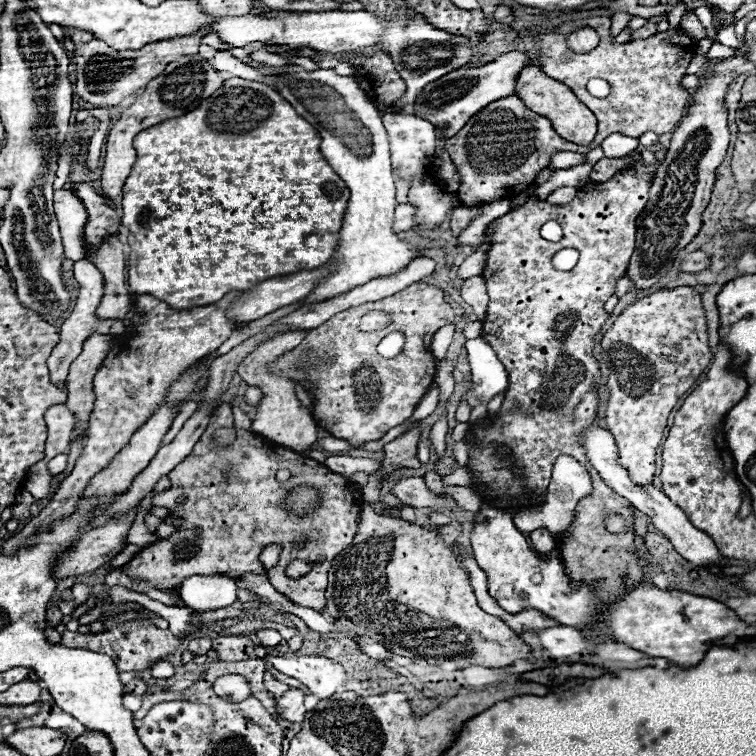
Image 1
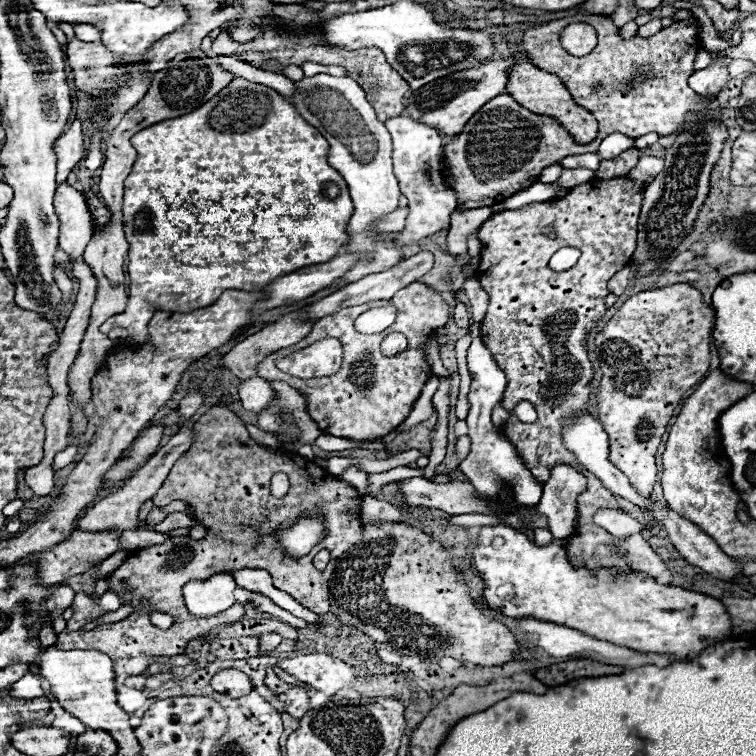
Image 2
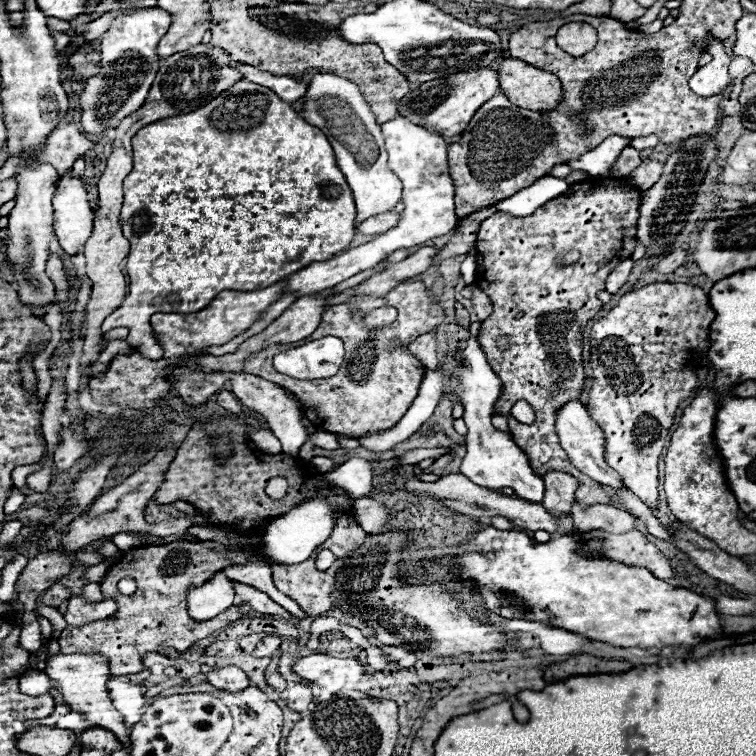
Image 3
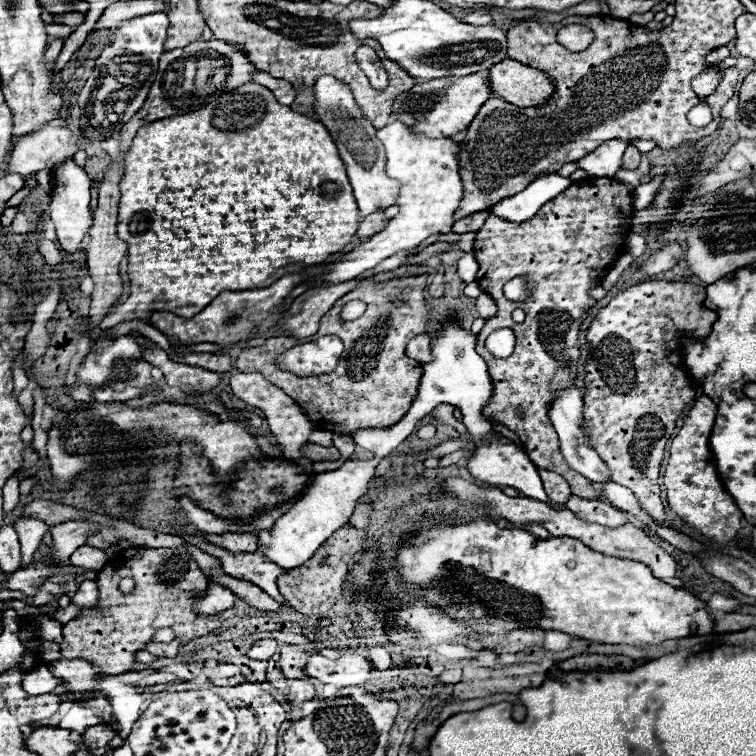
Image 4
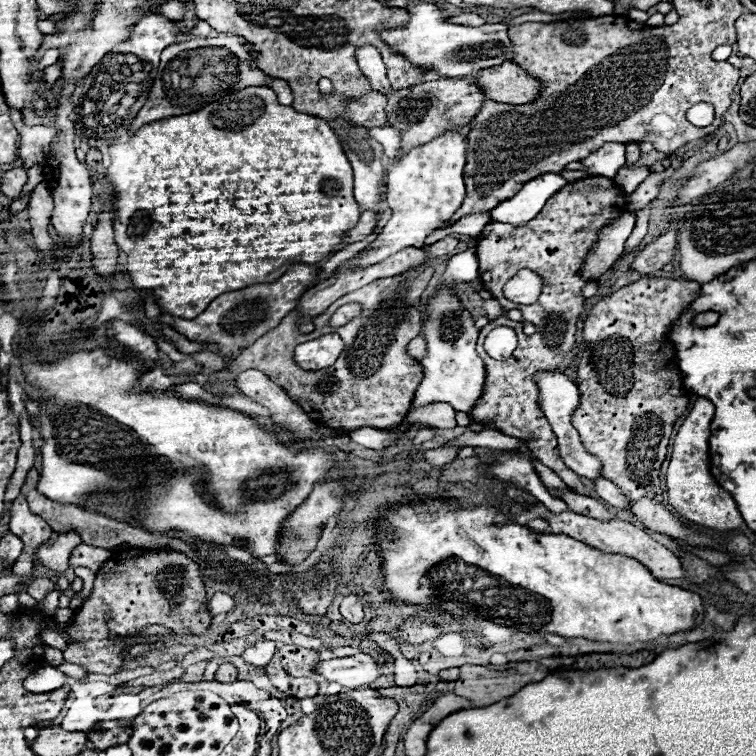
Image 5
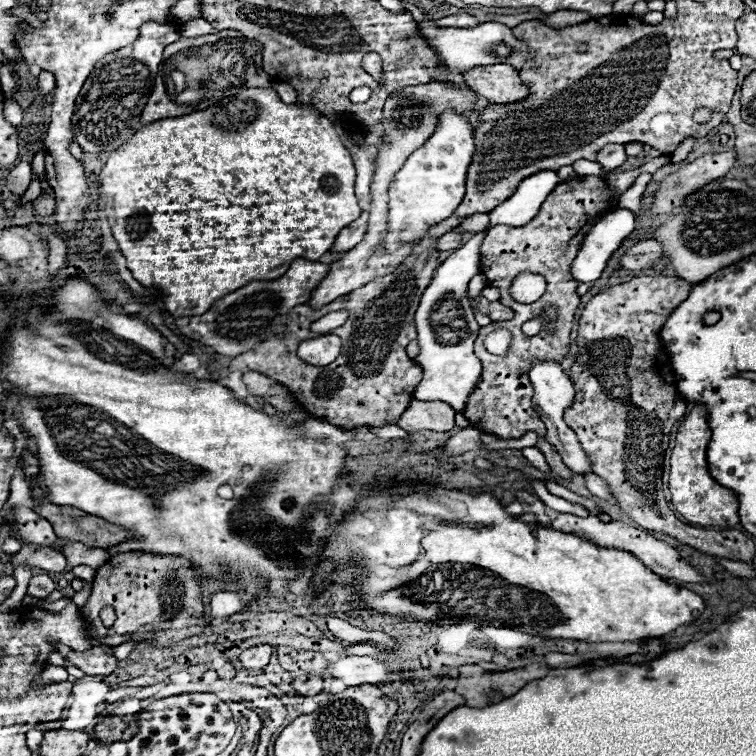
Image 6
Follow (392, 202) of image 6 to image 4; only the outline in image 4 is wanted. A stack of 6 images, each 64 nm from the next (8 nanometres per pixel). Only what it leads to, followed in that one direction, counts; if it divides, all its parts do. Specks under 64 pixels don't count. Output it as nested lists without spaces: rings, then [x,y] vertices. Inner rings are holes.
[[[392,120],[384,128],[380,128],[378,138],[382,140],[386,156],[388,156],[386,172],[392,178],[400,180],[402,184],[400,194],[396,198],[396,206],[400,208],[400,212],[390,220],[386,230],[372,236],[368,242],[362,242],[352,252],[344,254],[342,260],[334,262],[330,268],[326,264],[308,266],[304,284],[316,282],[316,286],[330,286],[336,282],[352,280],[360,272],[366,272],[374,268],[376,264],[380,264],[384,258],[400,250],[416,248],[428,236],[452,232],[452,224],[456,222],[454,212],[462,200],[462,182],[458,176],[458,160],[456,160],[460,146],[452,142],[450,138],[430,139],[415,134],[400,120]]]

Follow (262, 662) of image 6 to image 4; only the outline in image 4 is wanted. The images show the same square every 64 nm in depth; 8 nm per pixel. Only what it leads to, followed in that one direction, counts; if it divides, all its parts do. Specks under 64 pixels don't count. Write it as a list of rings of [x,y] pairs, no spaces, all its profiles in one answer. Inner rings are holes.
[[[272,638],[258,640],[258,642],[254,642],[254,646],[250,648],[248,658],[252,658],[252,660],[270,660],[272,654],[276,652],[276,648],[278,648],[278,642],[272,640]]]

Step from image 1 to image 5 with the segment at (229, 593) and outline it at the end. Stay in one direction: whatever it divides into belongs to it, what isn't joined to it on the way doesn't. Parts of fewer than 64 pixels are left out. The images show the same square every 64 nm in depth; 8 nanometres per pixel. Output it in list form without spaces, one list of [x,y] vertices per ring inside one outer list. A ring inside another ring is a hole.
[[[216,592],[208,602],[208,610],[212,616],[220,614],[220,612],[228,612],[234,608],[234,599],[227,593]]]

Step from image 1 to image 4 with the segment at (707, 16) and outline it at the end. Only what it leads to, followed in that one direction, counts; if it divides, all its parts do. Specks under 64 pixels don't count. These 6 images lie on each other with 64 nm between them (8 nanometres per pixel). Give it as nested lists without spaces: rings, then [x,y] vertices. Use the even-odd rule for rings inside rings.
[[[728,56],[728,58],[724,58],[722,62],[716,62],[716,64],[712,64],[708,70],[700,72],[700,74],[698,74],[698,76],[692,80],[692,88],[694,88],[694,92],[696,92],[700,98],[706,98],[706,96],[710,96],[710,94],[716,90],[716,86],[720,84],[722,72],[724,72],[726,68],[734,66],[734,64],[736,64],[736,58]]]

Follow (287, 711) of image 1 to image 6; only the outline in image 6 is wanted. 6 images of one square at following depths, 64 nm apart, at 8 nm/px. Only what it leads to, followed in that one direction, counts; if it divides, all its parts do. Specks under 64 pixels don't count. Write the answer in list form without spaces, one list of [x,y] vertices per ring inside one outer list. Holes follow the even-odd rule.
[[[298,676],[292,682],[292,688],[294,688],[294,692],[298,696],[316,696],[316,694],[322,692],[322,684],[324,684],[324,680],[318,678],[318,676],[314,676],[314,678],[310,678],[310,676]]]

